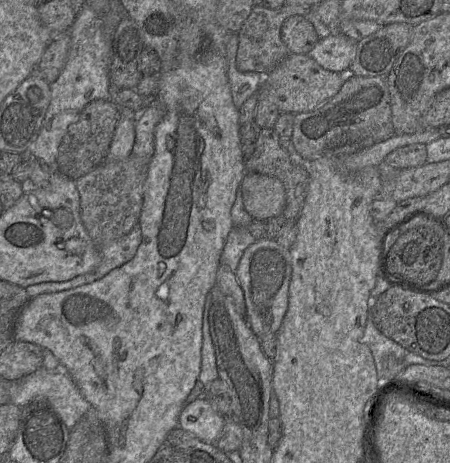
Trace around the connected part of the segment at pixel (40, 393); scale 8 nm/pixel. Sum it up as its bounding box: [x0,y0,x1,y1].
[8,349,92,430]

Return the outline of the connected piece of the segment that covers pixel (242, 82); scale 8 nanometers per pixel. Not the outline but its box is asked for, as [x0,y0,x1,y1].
[226,33,264,109]

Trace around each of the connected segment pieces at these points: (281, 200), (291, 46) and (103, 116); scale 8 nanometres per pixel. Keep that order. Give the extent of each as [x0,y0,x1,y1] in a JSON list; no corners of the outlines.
[[239,173,286,221],[281,15,320,55],[54,100,121,181]]

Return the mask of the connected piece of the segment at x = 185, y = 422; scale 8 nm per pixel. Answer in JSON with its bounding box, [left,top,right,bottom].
[179,396,225,443]

